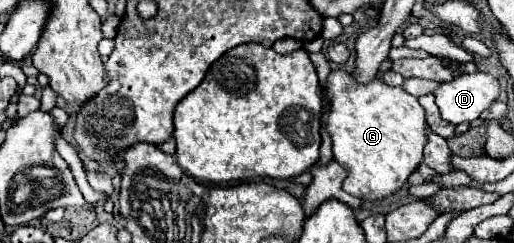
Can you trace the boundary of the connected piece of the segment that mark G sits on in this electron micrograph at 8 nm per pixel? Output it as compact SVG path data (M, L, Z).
M331 71L325 95L331 103L325 127L333 139L333 157L349 169L343 189L363 201L381 201L397 193L423 163L427 123L419 101L401 87L389 87L377 77L359 85L345 71Z

